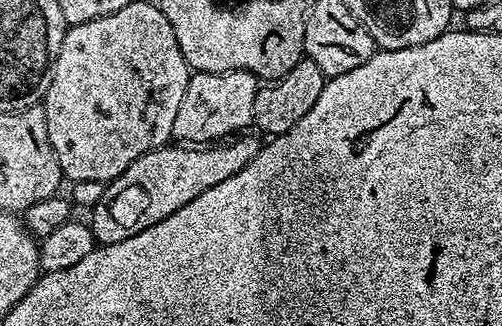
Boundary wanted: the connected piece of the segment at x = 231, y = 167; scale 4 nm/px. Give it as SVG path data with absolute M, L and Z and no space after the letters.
M242 135L229 143L211 143L195 147L189 143L167 143L148 151L114 181L103 188L100 199L88 213L88 224L98 245L120 243L160 219L168 219L172 211L180 211L184 203L192 203L196 195L224 183L258 154L257 136Z

